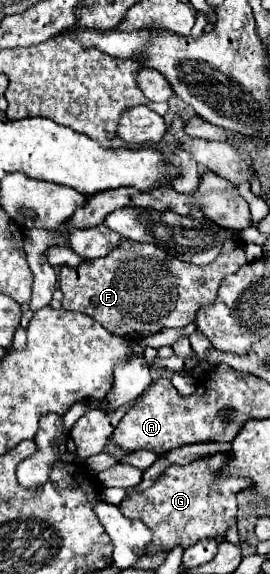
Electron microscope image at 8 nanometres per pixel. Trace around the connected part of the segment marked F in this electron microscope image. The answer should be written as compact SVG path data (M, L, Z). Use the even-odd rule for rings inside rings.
M124 239L108 257L86 261L86 265L76 269L62 267L62 307L90 315L120 337L146 337L166 327L182 329L194 321L202 305L216 299L216 289L224 275L234 273L244 263L246 251L236 239L226 239L218 259L204 267L166 257L166 251L156 245Z

